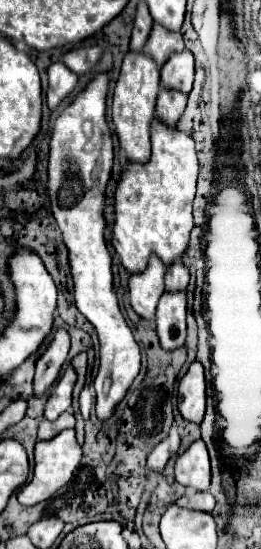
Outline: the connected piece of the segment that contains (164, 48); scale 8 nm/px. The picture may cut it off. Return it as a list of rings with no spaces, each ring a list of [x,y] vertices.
[[[153,23],[153,27],[151,27],[151,37],[147,39],[147,45],[145,45],[143,49],[145,49],[145,53],[151,55],[159,65],[163,65],[173,51],[181,51],[181,49],[185,49],[185,45],[183,45],[183,37],[181,37],[179,31],[171,33],[169,29],[163,29],[163,25]]]

